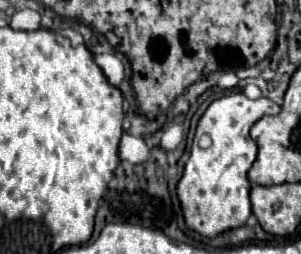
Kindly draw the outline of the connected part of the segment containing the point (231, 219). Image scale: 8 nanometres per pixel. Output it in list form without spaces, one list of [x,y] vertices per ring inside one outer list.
[[[243,92],[227,94],[209,104],[197,122],[189,160],[177,182],[177,198],[181,202],[187,228],[201,236],[213,238],[225,230],[239,228],[251,216],[247,172],[257,158],[257,144],[249,140],[251,126],[265,114],[277,114],[281,108],[269,98],[251,100]]]

